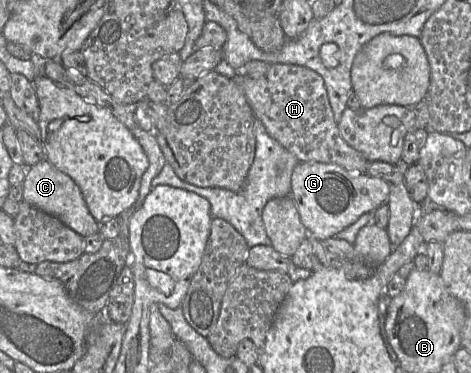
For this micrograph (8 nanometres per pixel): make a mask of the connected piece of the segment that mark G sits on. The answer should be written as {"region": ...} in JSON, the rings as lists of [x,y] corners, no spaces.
{"region":[[[298,162],[291,176],[291,197],[299,212],[300,220],[318,240],[334,237],[361,215],[374,211],[387,203],[390,183],[368,175],[347,171],[334,163]]]}

